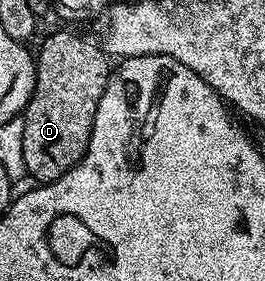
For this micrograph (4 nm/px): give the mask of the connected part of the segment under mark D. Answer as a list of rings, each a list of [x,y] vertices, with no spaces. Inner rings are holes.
[[[53,33],[42,43],[41,50],[36,50],[35,60],[37,78],[23,114],[23,163],[26,174],[30,178],[33,176],[34,182],[48,183],[59,179],[80,163],[81,156],[89,150],[95,111],[99,107],[99,99],[103,99],[103,91],[111,76],[111,58],[98,42],[96,45],[77,33]]]

